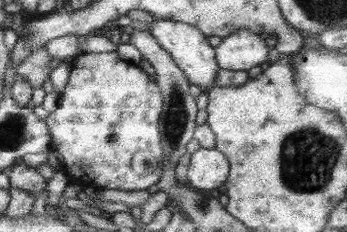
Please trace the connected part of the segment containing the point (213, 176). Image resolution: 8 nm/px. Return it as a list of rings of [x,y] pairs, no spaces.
[[[200,147],[191,155],[191,163],[186,173],[191,187],[211,193],[225,184],[229,171],[229,161],[223,153],[217,149]]]

